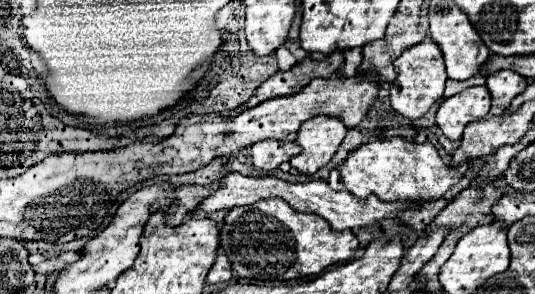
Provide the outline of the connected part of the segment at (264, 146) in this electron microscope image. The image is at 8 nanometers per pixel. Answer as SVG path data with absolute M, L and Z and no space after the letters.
M278 140L256 142L250 148L252 162L258 170L274 170L282 162L288 162L292 156L296 156L300 152L302 152L302 148L296 142L278 142Z

